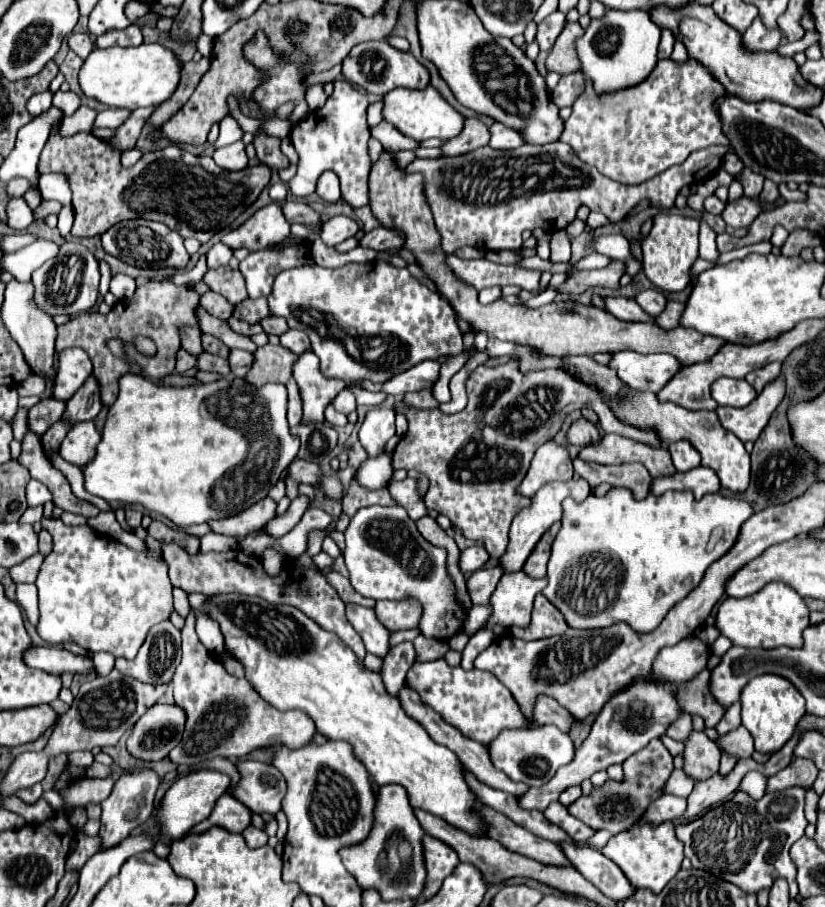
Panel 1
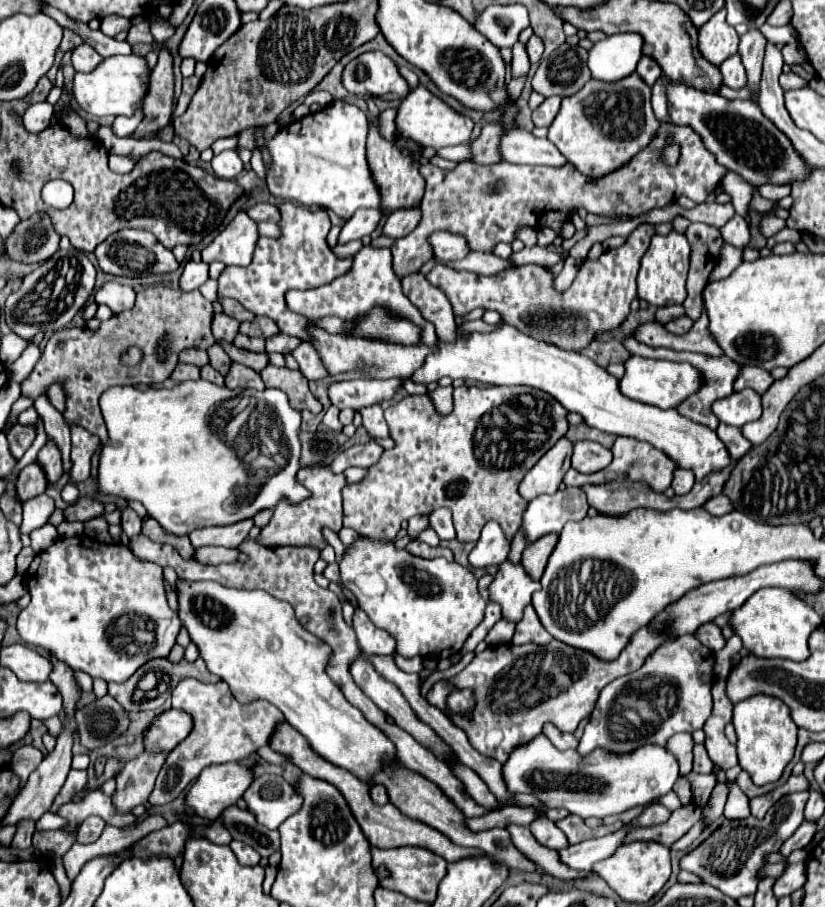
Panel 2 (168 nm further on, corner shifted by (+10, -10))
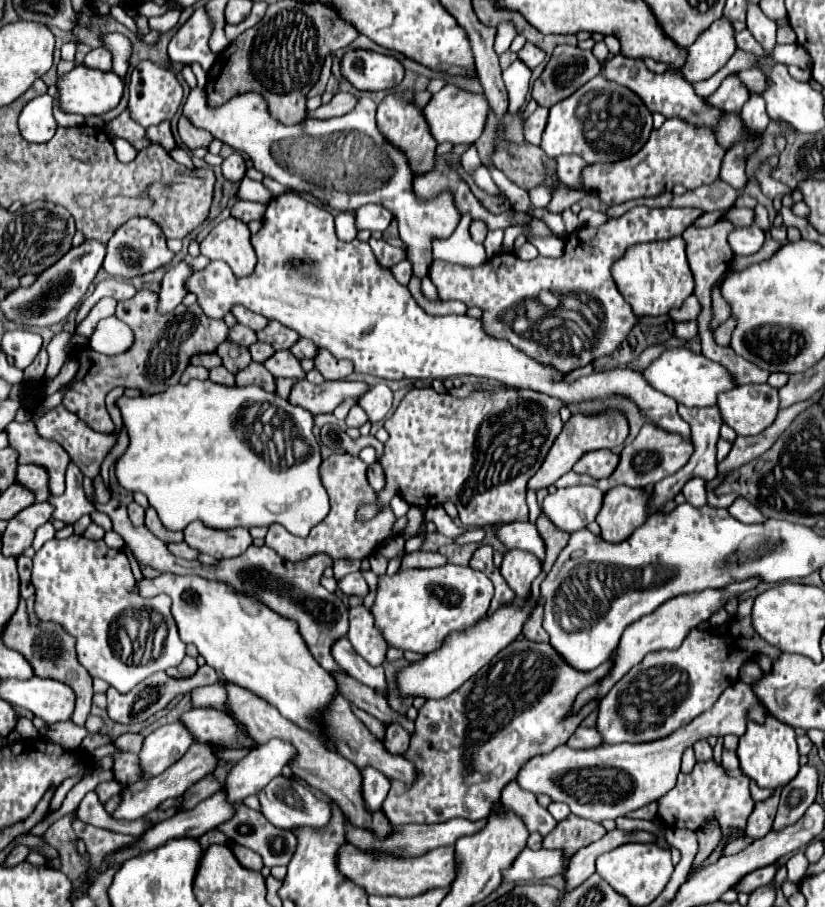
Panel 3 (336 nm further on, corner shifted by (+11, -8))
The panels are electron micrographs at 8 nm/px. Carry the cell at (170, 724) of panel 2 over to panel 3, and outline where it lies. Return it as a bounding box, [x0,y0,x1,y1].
[180,708,252,748]

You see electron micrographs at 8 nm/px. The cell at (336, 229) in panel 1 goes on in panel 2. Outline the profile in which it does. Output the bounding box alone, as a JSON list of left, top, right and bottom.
[339,208,383,244]

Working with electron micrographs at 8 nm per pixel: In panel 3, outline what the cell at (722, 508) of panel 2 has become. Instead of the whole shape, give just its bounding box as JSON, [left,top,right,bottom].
[728,498,764,524]

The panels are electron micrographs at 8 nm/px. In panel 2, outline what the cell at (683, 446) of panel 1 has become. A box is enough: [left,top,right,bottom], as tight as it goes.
[671,468,695,494]

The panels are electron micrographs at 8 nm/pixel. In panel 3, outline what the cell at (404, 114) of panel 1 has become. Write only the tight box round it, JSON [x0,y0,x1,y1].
[422,84,488,146]

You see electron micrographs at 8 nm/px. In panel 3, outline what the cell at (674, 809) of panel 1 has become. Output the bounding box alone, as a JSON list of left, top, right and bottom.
[504,848,568,882]

